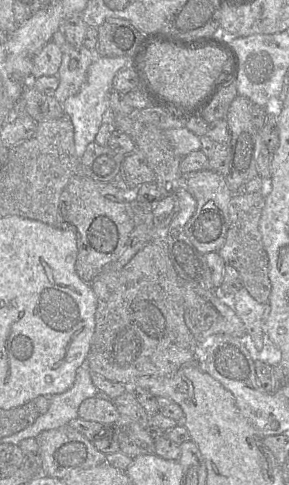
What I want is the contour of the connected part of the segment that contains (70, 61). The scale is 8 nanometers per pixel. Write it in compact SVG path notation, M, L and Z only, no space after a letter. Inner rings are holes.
M68 43L61 46L62 61L57 73L58 88L53 96L63 103L68 97L79 92L86 82L87 69L99 56L95 51L87 49L84 45L75 48Z

